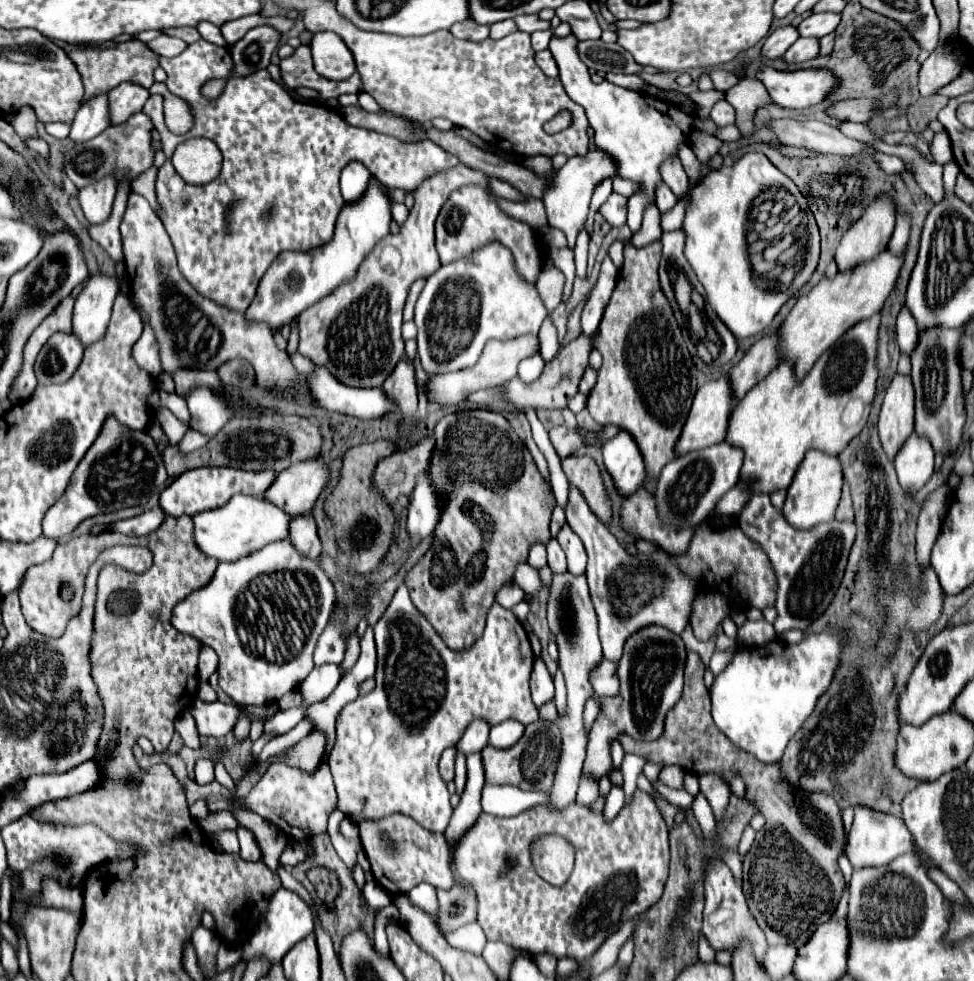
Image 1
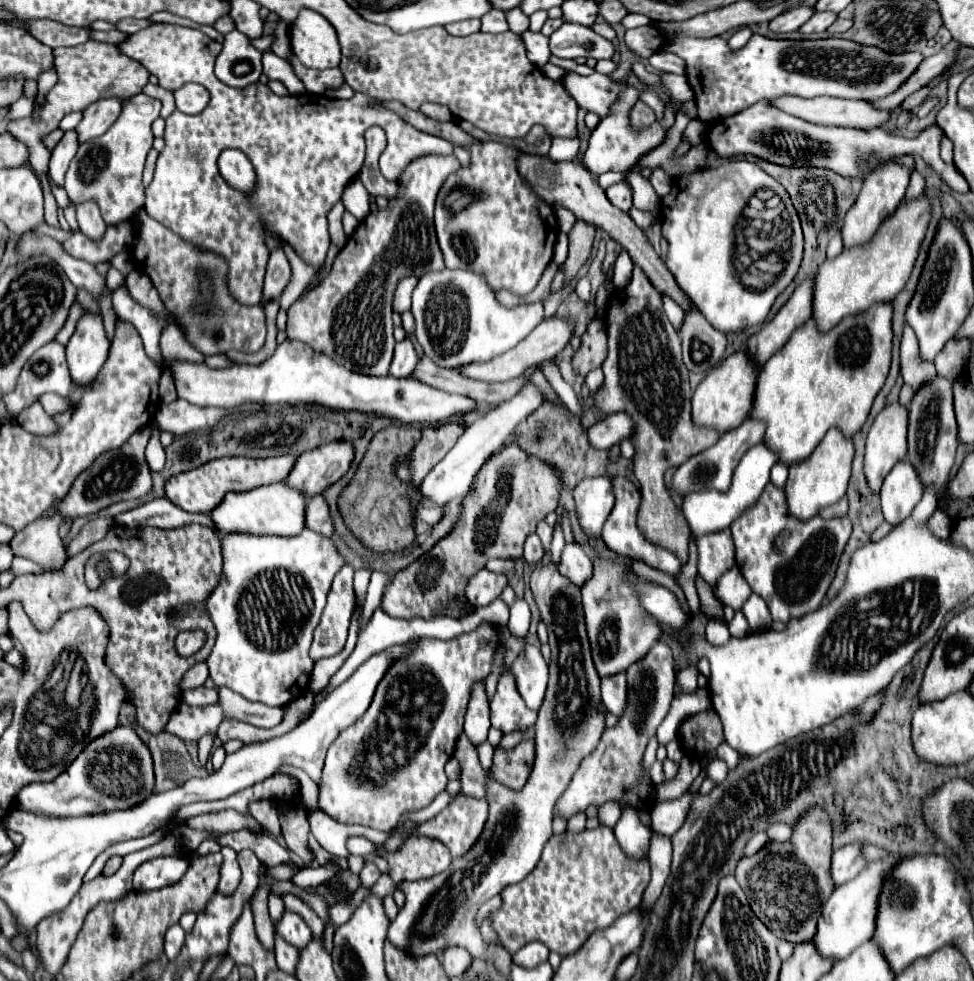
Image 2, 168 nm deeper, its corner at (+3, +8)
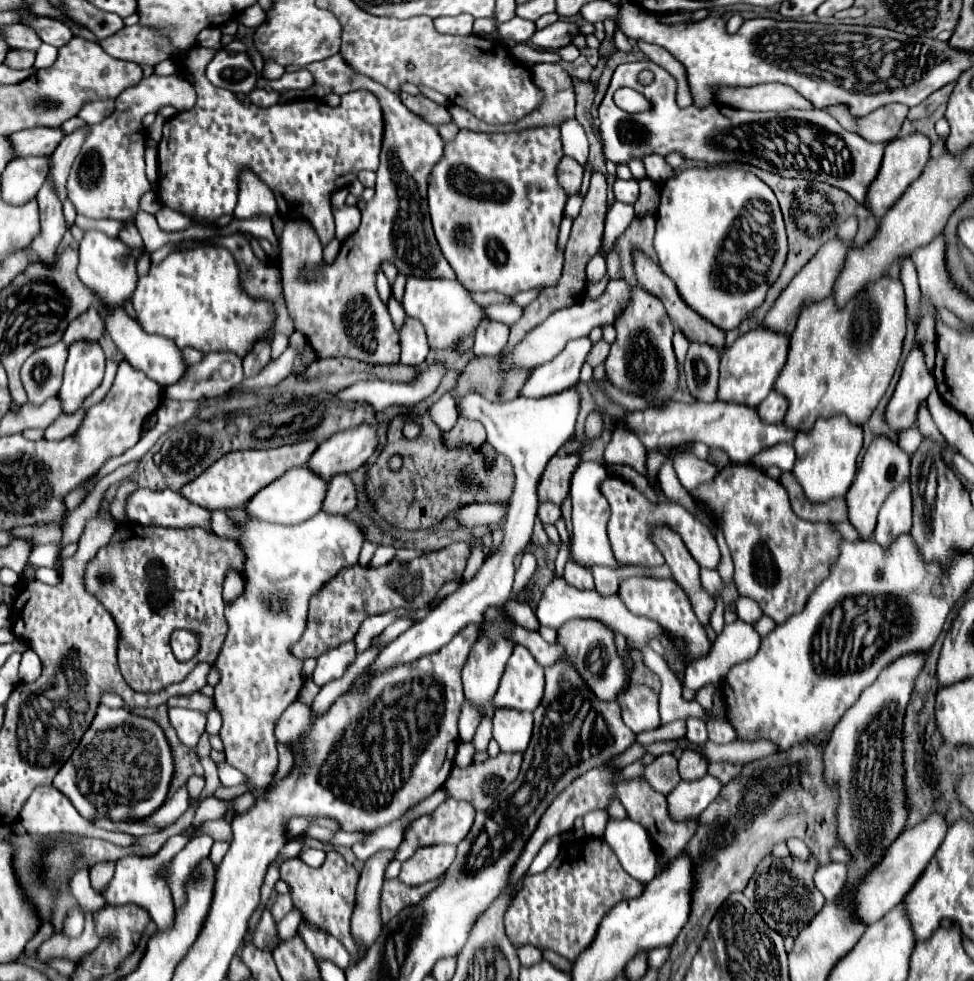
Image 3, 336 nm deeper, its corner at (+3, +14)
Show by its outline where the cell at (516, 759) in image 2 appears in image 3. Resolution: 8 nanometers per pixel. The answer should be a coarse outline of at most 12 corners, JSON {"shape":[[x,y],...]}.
{"shape":[[522,754],[454,768],[448,796],[486,810],[518,776]]}

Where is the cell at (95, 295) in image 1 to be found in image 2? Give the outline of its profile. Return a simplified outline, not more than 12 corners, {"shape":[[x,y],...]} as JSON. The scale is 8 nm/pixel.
{"shape":[[86,312],[66,346],[76,386],[108,358],[102,316]]}

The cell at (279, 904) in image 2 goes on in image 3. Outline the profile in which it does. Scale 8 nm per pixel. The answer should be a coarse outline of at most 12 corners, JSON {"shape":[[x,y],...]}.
{"shape":[[264,910],[254,932],[254,946],[274,950],[282,942],[278,924]]}

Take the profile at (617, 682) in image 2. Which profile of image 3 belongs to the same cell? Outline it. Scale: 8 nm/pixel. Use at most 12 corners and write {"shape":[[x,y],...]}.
{"shape":[[628,684],[616,696],[632,732],[660,726],[658,694]]}

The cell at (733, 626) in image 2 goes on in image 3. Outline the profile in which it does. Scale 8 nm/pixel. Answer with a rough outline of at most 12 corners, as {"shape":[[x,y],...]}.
{"shape":[[740,620],[726,624],[710,652],[684,674],[692,700],[704,684],[720,684],[740,660],[754,656],[760,634]]}

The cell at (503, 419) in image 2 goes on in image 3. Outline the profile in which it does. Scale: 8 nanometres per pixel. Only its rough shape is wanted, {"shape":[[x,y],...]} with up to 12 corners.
{"shape":[[590,338],[572,340],[532,368],[522,398],[568,390],[580,378]]}

